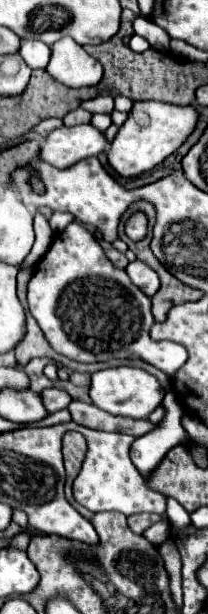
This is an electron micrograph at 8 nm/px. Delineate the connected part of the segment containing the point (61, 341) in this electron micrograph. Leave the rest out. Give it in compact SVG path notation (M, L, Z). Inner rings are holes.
M78 221L70 223L64 231L56 233L50 249L38 261L34 277L28 283L28 307L30 307L32 317L38 321L40 329L44 331L52 349L74 361L96 363L96 361L124 359L124 357L134 355L154 365L156 369L164 371L168 377L172 377L188 359L188 353L184 351L182 345L172 343L172 341L154 341L150 337L150 327L154 323L152 313L150 313L150 297L144 295L130 281L124 269L116 269L106 259L100 243Z

